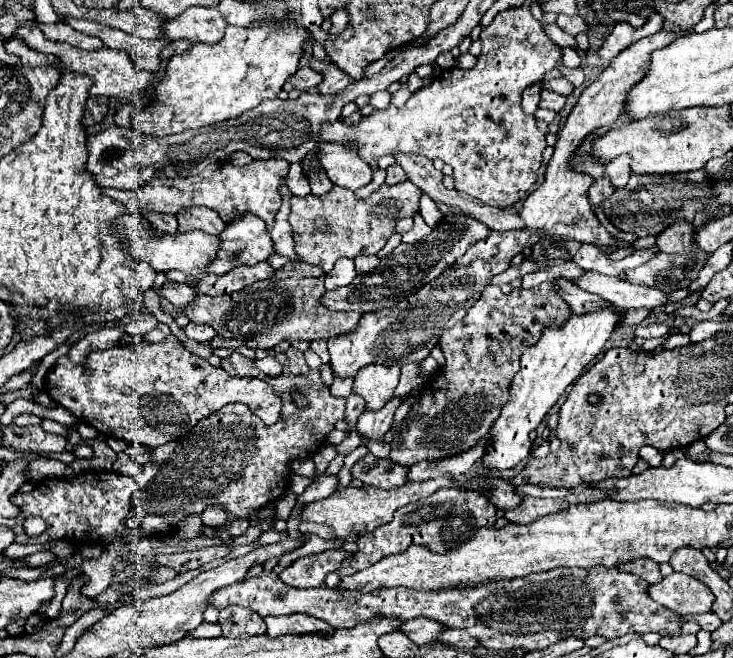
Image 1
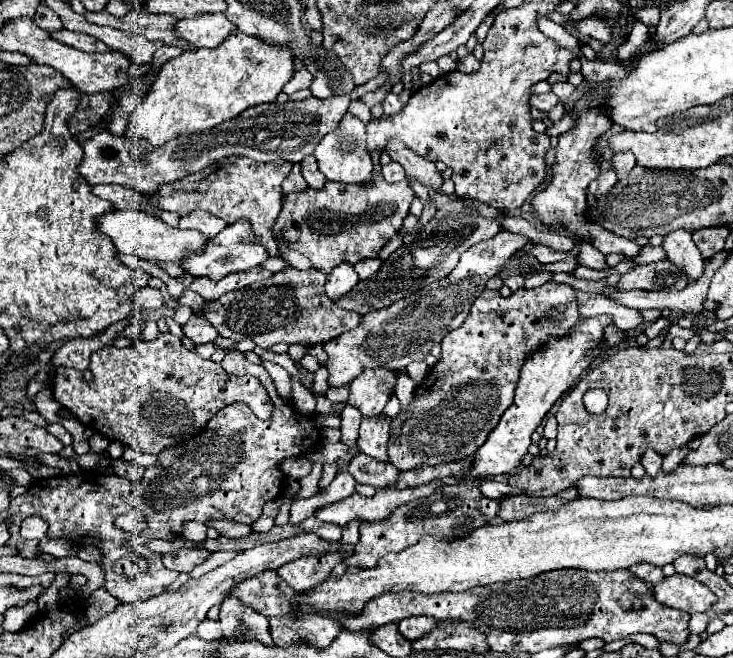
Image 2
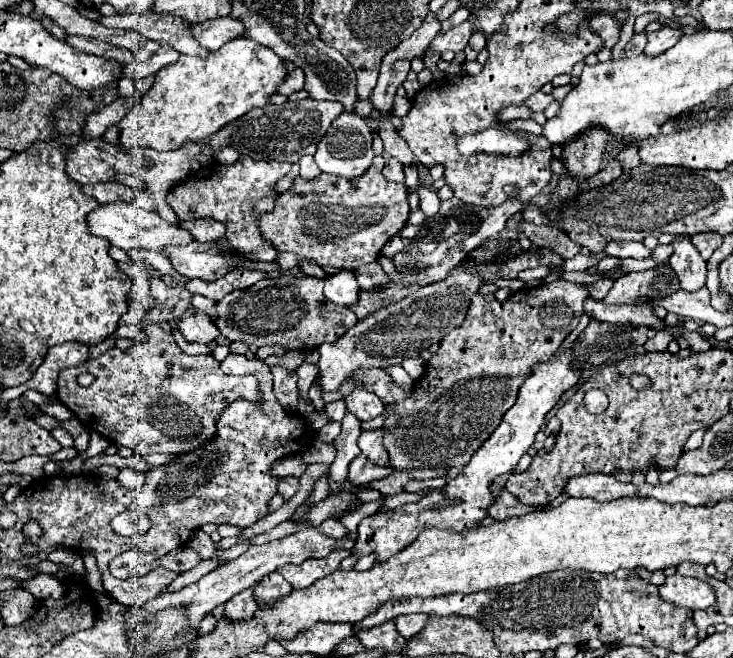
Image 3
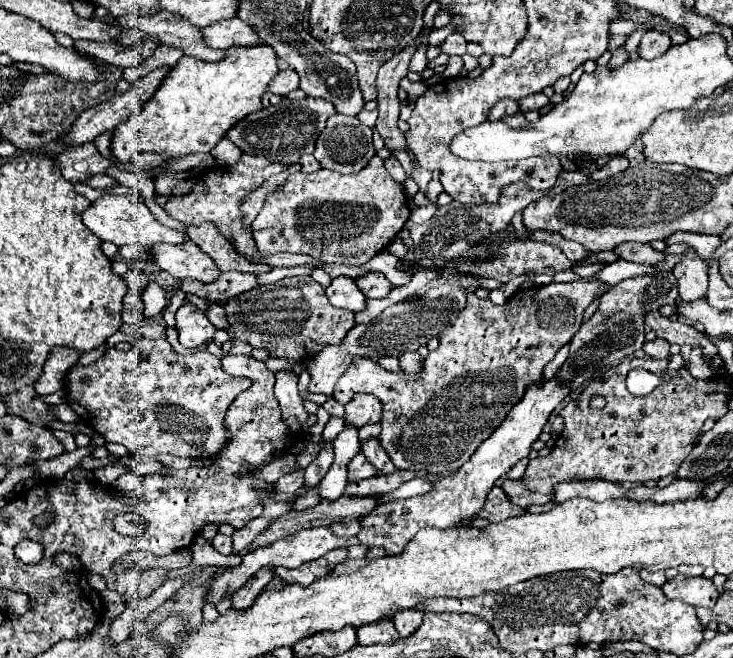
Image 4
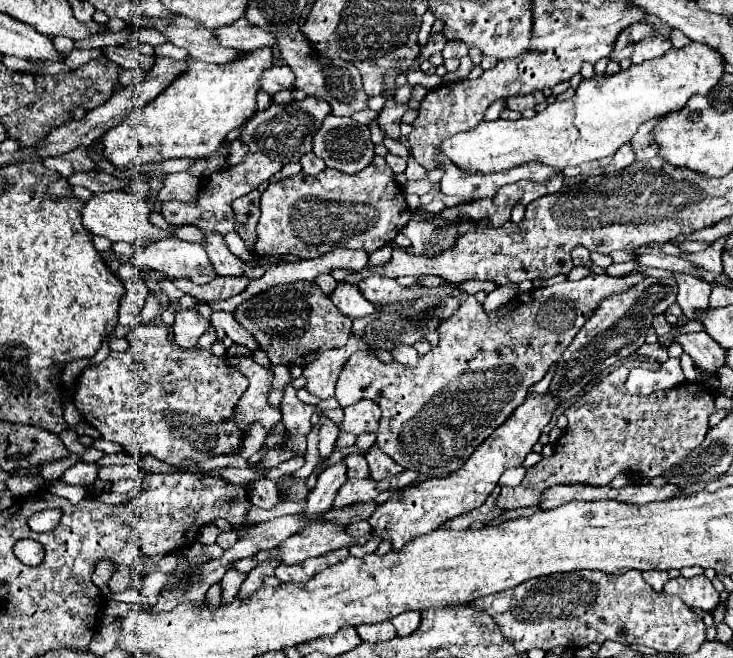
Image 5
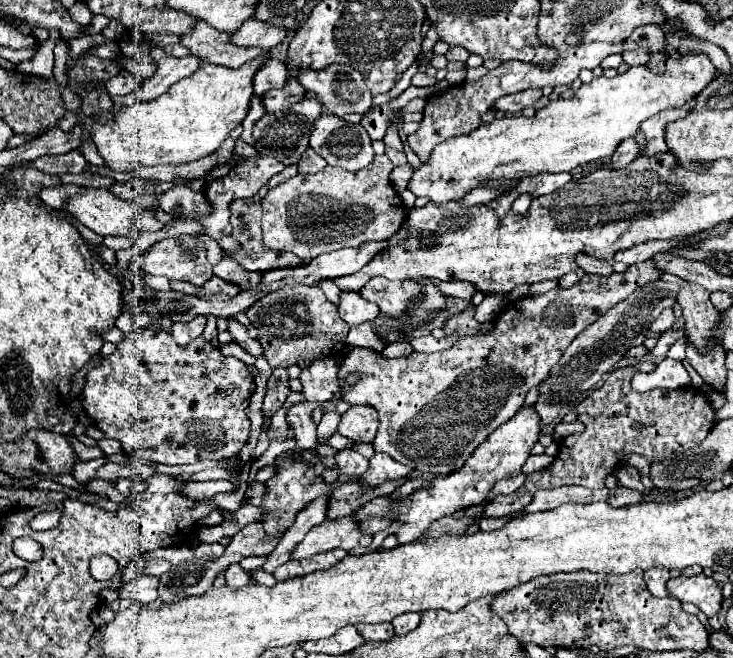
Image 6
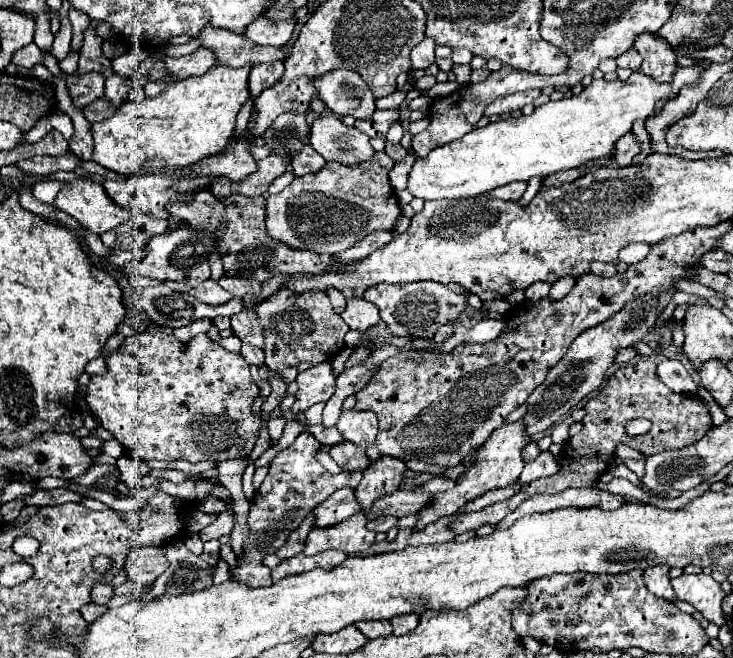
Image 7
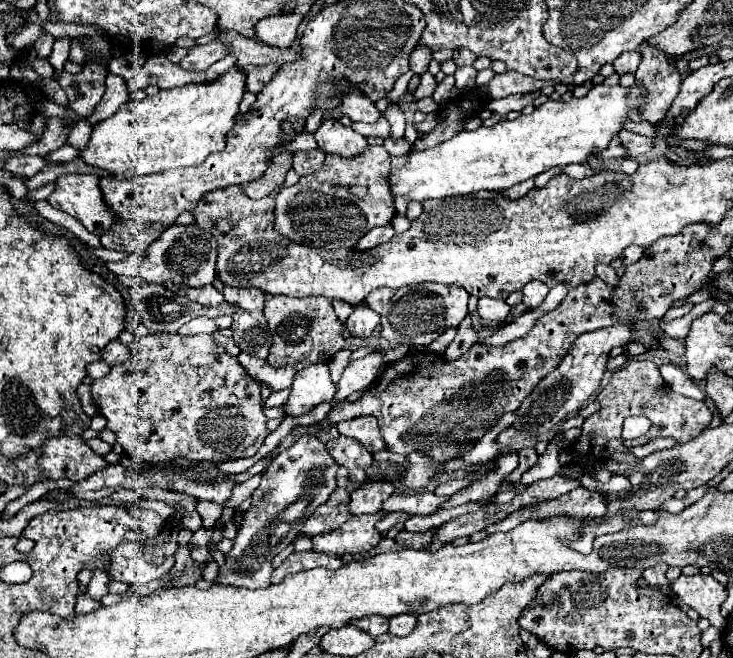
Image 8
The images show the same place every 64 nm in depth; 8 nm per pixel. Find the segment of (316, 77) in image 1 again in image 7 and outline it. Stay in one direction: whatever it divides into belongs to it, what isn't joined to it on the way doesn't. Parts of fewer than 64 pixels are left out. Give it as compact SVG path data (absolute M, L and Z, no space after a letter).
M272 62L272 64L258 64L250 68L250 78L248 78L248 86L250 86L250 96L258 96L264 88L270 88L270 84L276 84L276 80L280 80L280 76L284 74L284 66L282 62Z

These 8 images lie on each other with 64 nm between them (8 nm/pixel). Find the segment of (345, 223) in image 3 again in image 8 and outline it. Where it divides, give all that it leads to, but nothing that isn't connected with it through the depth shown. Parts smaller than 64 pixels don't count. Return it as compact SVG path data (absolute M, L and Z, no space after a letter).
M370 146L352 160L328 154L322 168L302 176L296 186L276 194L276 230L286 238L314 248L350 248L374 226L384 226L396 216L384 172L390 154L384 146Z

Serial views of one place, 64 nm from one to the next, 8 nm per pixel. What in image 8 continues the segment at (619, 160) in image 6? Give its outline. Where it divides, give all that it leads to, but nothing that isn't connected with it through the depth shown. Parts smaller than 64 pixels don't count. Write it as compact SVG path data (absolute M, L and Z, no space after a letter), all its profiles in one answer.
M622 130L620 138L622 138L622 144L628 148L628 156L630 158L634 158L634 156L650 150L650 142L648 142L646 136L640 136L640 134L632 134L632 132Z

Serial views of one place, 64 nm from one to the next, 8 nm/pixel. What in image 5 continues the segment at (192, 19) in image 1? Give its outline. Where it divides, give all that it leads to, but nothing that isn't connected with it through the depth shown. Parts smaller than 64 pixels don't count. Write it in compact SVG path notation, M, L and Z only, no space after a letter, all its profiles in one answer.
M240 18L236 24L228 28L218 28L214 32L216 36L220 36L220 44L228 48L240 48L244 52L256 48L268 48L276 44L276 36L272 36L272 32L266 32L244 18Z

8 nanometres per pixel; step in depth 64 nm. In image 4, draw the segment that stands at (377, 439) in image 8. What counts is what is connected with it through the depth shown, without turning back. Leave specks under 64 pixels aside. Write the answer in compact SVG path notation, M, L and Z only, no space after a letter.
M354 396L354 400L346 404L344 422L348 426L362 428L366 424L380 422L380 416L382 416L380 400L376 400L374 396Z

